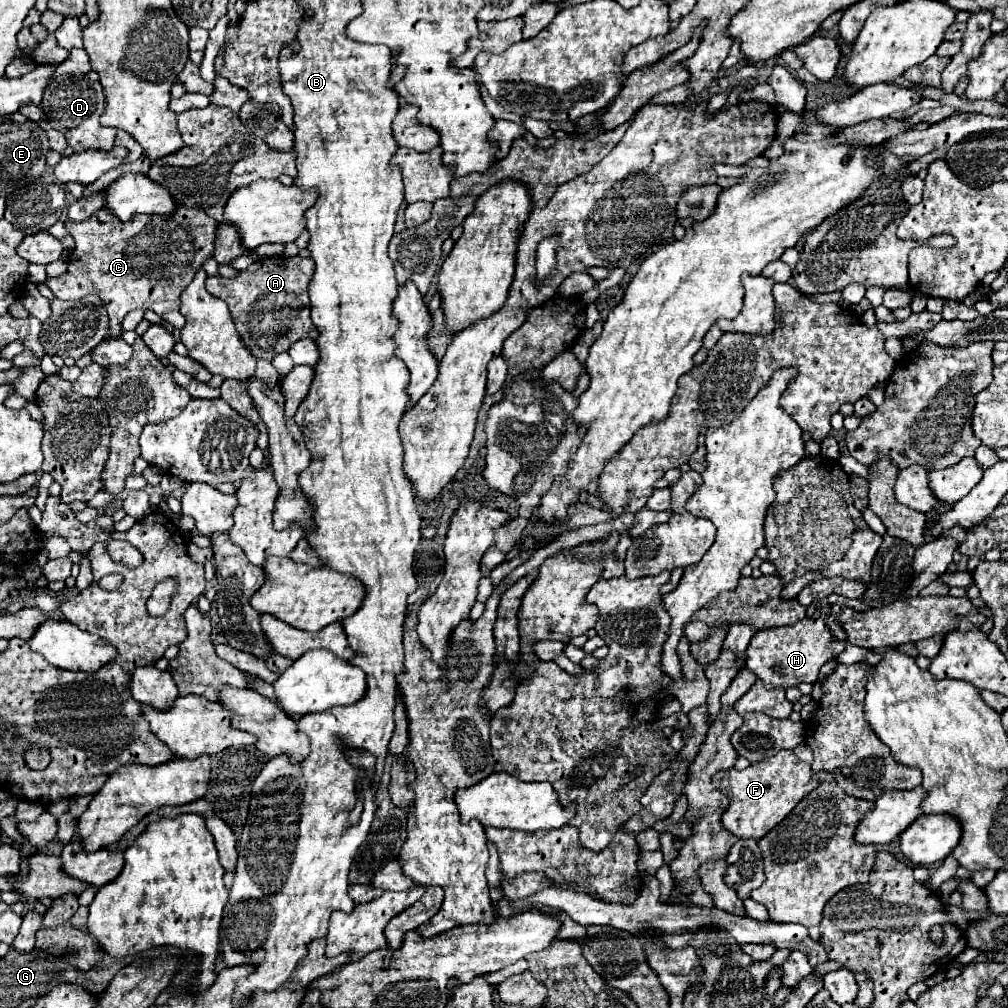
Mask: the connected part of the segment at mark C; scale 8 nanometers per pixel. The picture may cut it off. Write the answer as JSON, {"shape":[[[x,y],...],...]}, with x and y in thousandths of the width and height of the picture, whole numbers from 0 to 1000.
{"shape":[[[179,203],[169,213],[137,213],[125,221],[115,217],[115,213],[109,211],[107,207],[99,207],[85,219],[79,221],[65,219],[65,227],[73,235],[75,245],[69,253],[67,269],[58,277],[46,277],[46,283],[54,293],[60,293],[62,297],[83,295],[89,291],[97,293],[109,314],[109,332],[119,330],[121,316],[133,307],[151,307],[163,318],[171,320],[175,326],[183,324],[183,314],[177,309],[179,291],[188,283],[194,269],[200,267],[202,259],[212,251],[212,239],[216,227],[216,221],[208,217],[200,207],[187,207]]]}

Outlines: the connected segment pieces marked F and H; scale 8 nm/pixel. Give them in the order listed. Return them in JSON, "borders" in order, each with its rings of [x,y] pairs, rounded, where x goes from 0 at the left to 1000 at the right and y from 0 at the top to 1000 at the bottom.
{"borders":[[[[774,745],[770,747],[768,751],[762,751],[758,755],[752,755],[752,757],[746,757],[744,761],[732,765],[732,763],[720,763],[720,765],[714,765],[706,771],[706,777],[710,783],[714,783],[720,791],[722,791],[722,801],[720,801],[720,807],[716,809],[716,816],[718,816],[718,822],[722,822],[726,828],[730,830],[736,830],[736,832],[756,832],[766,820],[770,820],[790,799],[796,791],[800,791],[806,783],[812,781],[812,773],[810,773],[810,767],[806,765],[806,761],[798,755],[794,755],[788,745]]],[[[812,604],[806,612],[798,612],[782,622],[766,622],[752,626],[740,644],[740,662],[756,674],[760,684],[790,682],[794,678],[810,678],[813,662],[831,652],[837,638],[831,636],[819,620],[819,608]]]]}

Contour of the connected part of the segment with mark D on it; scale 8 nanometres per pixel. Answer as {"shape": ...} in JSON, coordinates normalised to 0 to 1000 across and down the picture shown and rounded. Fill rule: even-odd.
{"shape":[[[63,74],[54,78],[46,90],[44,90],[44,98],[42,98],[42,108],[44,114],[48,118],[48,122],[62,130],[67,144],[79,152],[79,150],[87,150],[87,148],[97,148],[97,150],[109,150],[113,146],[113,136],[115,136],[115,128],[113,126],[101,126],[99,124],[99,114],[105,108],[105,96],[101,90],[101,84],[97,80],[87,78],[85,74]]]}

